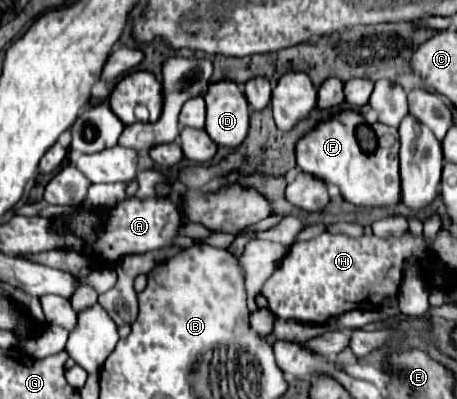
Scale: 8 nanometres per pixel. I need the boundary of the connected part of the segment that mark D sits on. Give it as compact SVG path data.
M216 82L208 86L206 100L206 132L226 148L238 148L248 136L250 108L242 86L234 82Z

